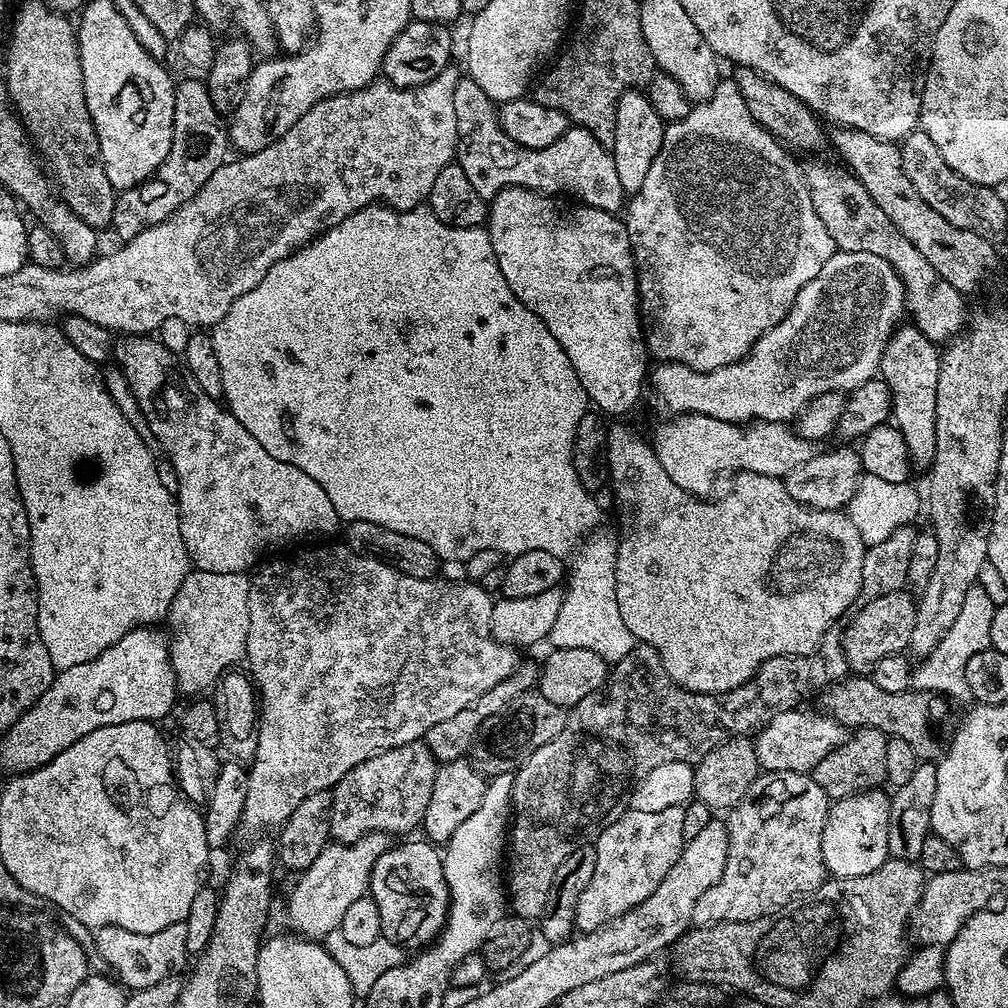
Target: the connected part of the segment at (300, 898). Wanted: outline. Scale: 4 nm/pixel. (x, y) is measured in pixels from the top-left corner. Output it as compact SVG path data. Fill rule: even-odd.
M367 832L353 844L330 842L325 846L309 868L299 873L297 880L300 881L288 896L288 924L292 927L289 929L301 938L317 942L337 931L346 909L369 891L374 866L380 855L390 847L388 840L389 833Z

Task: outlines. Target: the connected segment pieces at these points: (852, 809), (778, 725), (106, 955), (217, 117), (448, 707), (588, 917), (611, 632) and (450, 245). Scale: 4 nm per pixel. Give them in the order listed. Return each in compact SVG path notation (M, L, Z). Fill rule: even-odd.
M880 788L859 792L835 801L829 807L826 826L822 830L822 858L824 867L836 878L858 878L878 870L882 862L890 859L888 835L890 834L891 795Z
M793 710L778 714L778 718L771 720L762 731L756 733L754 743L758 754L758 762L763 771L811 773L812 768L818 766L818 762L822 762L822 758L826 758L826 754L830 754L830 750L842 746L842 742L848 740L849 729L845 728L843 724L839 724L833 716L829 716L820 710L815 710L816 712L804 711Z
M183 923L166 926L166 930L158 930L158 934L134 934L134 930L122 930L122 926L102 926L95 929L94 936L97 954L108 963L107 971L128 990L154 986L162 982L162 978L183 973L184 963L190 960Z
M203 79L179 81L176 84L170 150L155 176L117 195L111 231L116 231L120 235L119 239L125 241L142 234L142 230L150 226L158 226L182 205L190 202L190 198L194 198L194 194L206 186L210 174L222 167L229 156L230 141L226 120L222 113L214 110L207 83Z
M324 542L321 548L308 548L305 552L296 552L293 556L288 556L285 560L272 560L260 573L255 577L251 577L248 586L248 601L250 602L250 634L246 638L246 664L252 667L250 671L251 679L254 681L256 691L258 693L258 707L260 710L260 729L258 730L258 750L254 754L254 758L250 761L248 768L248 789L246 790L246 806L242 810L242 818L238 829L239 835L247 838L260 838L268 831L279 829L281 824L286 822L286 818L290 818L290 814L294 814L296 807L300 805L305 798L310 798L310 794L318 794L335 788L336 783L340 781L346 774L350 774L350 770L354 770L354 766L358 766L358 762L366 762L366 758L374 758L374 754L385 752L391 748L398 746L406 746L410 742L420 740L427 737L430 726L435 726L438 722L442 722L445 718L450 718L454 714L458 714L458 710L466 710L466 706L470 706L474 702L478 702L478 698L482 698L482 694L486 694L486 690L494 690L494 686L498 686L498 682L502 682L506 678L510 678L510 674L514 674L514 670L518 667L517 649L511 644L504 644L501 640L496 640L492 633L492 606L494 603L493 597L488 597L488 592L476 582L463 582L459 584L456 580L440 580L441 578L433 578L423 580L422 578L414 578L402 574L393 565L382 561L375 560L369 556L363 556L349 548L347 543L339 542L340 544L328 544L332 542Z
M678 806L658 810L658 814L625 810L618 822L606 826L604 833L596 837L594 874L576 903L576 928L581 933L606 927L611 920L646 902L662 886L662 878L670 874L686 843L682 834L683 813Z
M592 536L576 552L576 561L570 564L572 592L564 592L564 608L558 610L558 622L550 630L547 643L552 648L594 650L603 660L615 662L626 658L637 640L626 630L622 613L618 611L618 594L614 582L617 541L608 536Z
M387 206L363 208L350 214L350 218L338 222L338 226L326 230L311 244L305 244L297 252L292 252L286 258L274 262L274 266L270 266L270 270L266 274L266 278L262 278L262 282L258 282L258 286L254 286L254 290L250 290L250 294L238 298L234 302L234 306L230 306L227 314L211 329L210 335L214 342L214 354L218 354L218 366L222 370L222 390L224 391L222 400L227 411L232 412L234 418L238 418L238 422L242 422L242 426L246 426L246 430L250 430L250 434L254 434L254 438L258 438L262 450L274 454L274 458L278 458L278 462L290 462L290 466L298 466L298 470L302 470L302 474L310 474L310 478L314 478L314 482L318 482L318 486L322 486L322 490L326 490L326 498L330 498L330 502L334 502L334 510L340 515L341 521L378 522L378 526L386 526L386 530L398 530L398 534L410 534L410 538L422 538L422 542L434 546L441 561L463 562L474 554L478 554L478 550L498 550L501 557L504 558L517 556L526 550L546 550L555 552L561 558L567 557L567 552L572 552L579 546L580 539L587 534L588 528L595 526L596 519L600 516L600 508L596 505L597 497L591 492L584 491L582 482L576 478L572 461L578 422L582 422L582 418L590 410L590 401L586 390L582 390L582 382L578 382L578 374L574 370L570 358L566 358L566 350L562 350L558 338L554 338L554 334L550 334L550 330L546 330L543 322L527 306L518 302L514 290L510 290L510 286L506 286L506 278L502 278L502 270L498 266L498 258L492 240L483 227L452 228L449 224L443 224L431 210L424 206L409 208L406 212L397 212L396 209Z

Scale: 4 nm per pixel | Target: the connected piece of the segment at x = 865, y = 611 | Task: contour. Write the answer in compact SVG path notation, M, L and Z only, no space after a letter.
M908 590L882 594L861 603L851 616L852 621L842 628L842 647L846 650L846 662L853 673L868 674L874 666L878 666L878 662L890 658L890 654L901 654L907 649L910 634L914 631L916 600Z

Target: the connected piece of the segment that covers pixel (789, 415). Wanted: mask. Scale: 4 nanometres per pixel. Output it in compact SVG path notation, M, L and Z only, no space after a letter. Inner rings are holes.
M837 250L828 261L822 266L822 270L818 270L818 274L810 282L806 282L806 286L802 286L802 290L798 294L798 298L794 302L792 309L786 314L786 318L782 318L782 322L778 322L768 332L757 338L752 349L743 360L734 362L730 366L722 366L713 372L699 372L685 364L669 364L660 362L651 369L650 372L650 388L656 391L658 399L664 403L664 408L668 414L706 414L710 418L718 418L725 420L731 424L744 424L745 422L792 422L800 415L806 405L814 398L818 398L818 394L823 392L843 392L850 394L858 386L862 386L867 380L873 379L880 371L880 359L886 350L886 342L891 338L893 332L896 331L901 323L900 319L906 316L906 297L904 294L904 282L900 279L900 275L890 266L890 262L886 262L884 258L878 258L876 254L862 254L861 252L841 252Z

